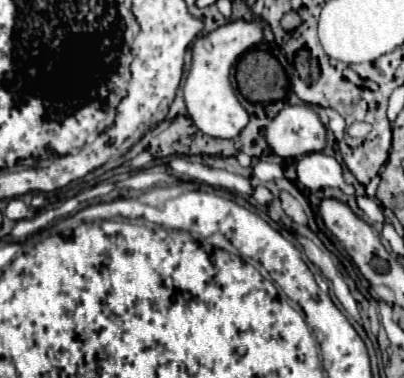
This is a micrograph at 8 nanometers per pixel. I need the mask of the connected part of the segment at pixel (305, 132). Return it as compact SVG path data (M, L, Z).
M309 105L285 107L267 127L267 143L282 159L323 151L325 127Z

